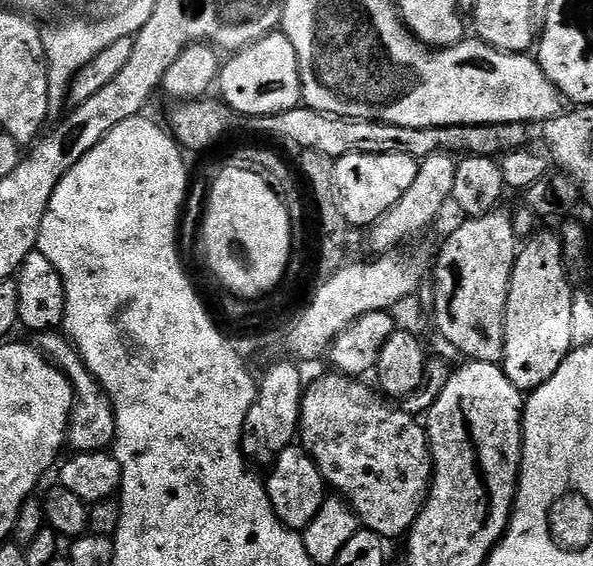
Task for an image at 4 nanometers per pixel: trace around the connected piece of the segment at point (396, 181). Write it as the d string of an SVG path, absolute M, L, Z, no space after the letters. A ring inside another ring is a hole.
M350 154L335 159L335 196L351 228L370 228L417 180L420 159L408 154Z

